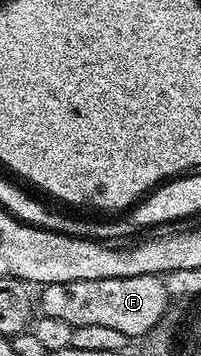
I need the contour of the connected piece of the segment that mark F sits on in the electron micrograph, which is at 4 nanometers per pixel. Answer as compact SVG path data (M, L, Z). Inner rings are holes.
M140 274L136 278L88 278L80 282L56 282L55 284L45 285L37 293L36 304L40 309L41 315L48 318L60 318L60 322L68 322L73 328L80 326L109 326L111 330L120 330L128 338L141 338L160 322L162 315L168 311L172 304L172 297L166 289L166 281L162 276L152 274Z

